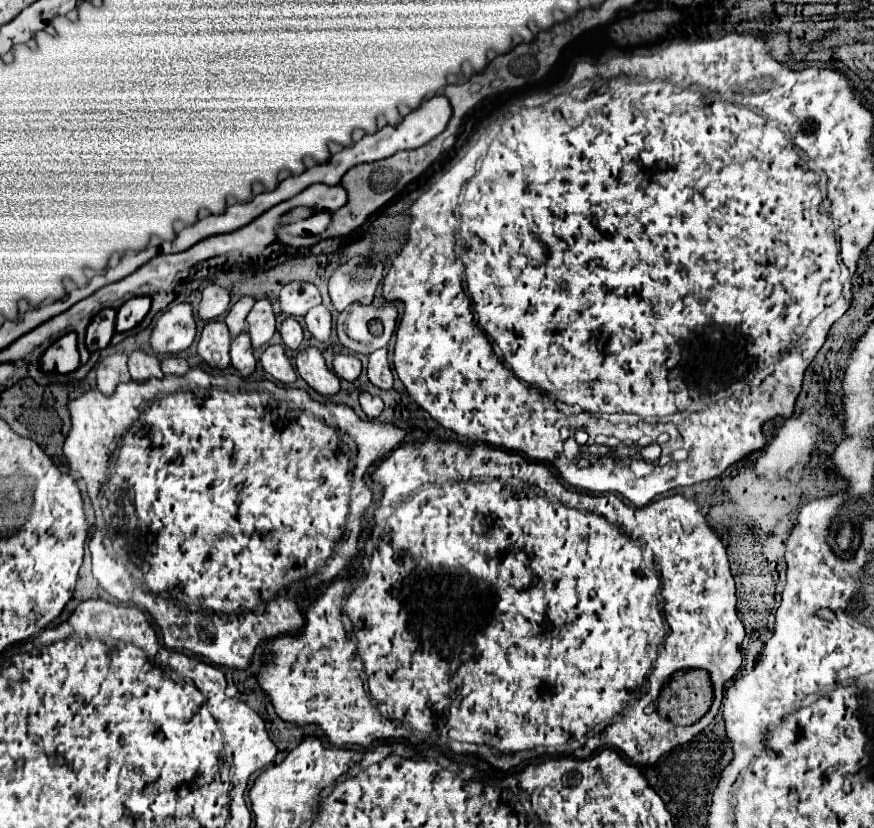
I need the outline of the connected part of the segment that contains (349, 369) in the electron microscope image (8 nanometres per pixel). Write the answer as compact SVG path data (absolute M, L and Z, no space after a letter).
M336 355L334 357L334 371L338 377L342 377L346 381L354 381L354 379L358 379L358 375L362 371L362 363L354 355Z

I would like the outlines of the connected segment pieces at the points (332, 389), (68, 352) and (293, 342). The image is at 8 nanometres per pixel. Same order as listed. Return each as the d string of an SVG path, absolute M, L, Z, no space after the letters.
M308 345L298 353L296 371L314 391L322 395L334 395L340 389L338 377L328 369L322 351L314 345Z
M66 333L60 337L44 355L42 355L42 369L44 371L56 371L56 373L70 373L78 369L80 355L78 355L78 343L76 333Z
M288 317L284 319L282 327L280 327L280 333L282 333L282 343L290 349L298 349L302 339L304 339L304 331L302 331L302 325L294 319L294 317Z

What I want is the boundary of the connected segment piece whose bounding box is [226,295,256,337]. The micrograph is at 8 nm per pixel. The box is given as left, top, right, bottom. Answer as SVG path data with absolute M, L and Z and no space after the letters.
M244 295L244 297L240 297L240 299L232 305L232 309L228 311L228 315L226 315L226 325L228 325L232 337L236 337L236 335L240 335L242 331L246 331L246 317L248 317L248 313L250 313L250 309L252 309L254 303L256 303L254 297Z

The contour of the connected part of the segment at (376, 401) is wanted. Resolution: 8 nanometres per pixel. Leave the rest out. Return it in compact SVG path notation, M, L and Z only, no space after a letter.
M362 391L360 393L360 407L364 409L364 413L368 417L378 417L382 413L382 399L380 397L372 397L370 393Z

